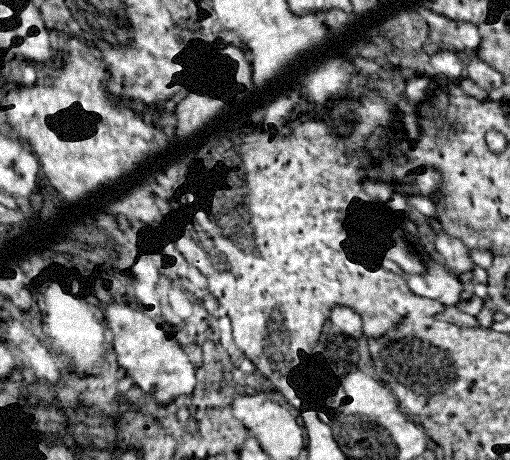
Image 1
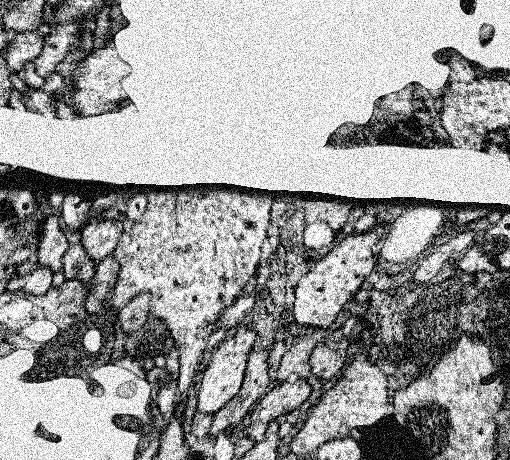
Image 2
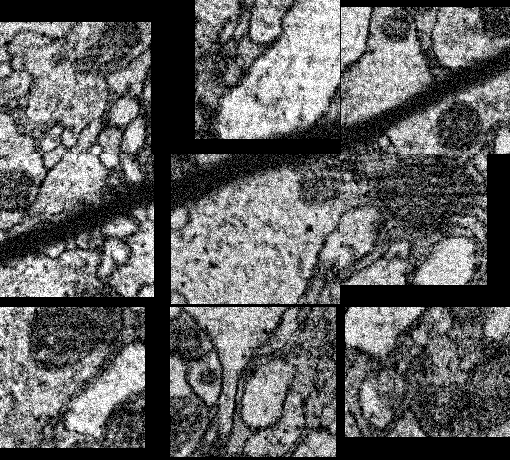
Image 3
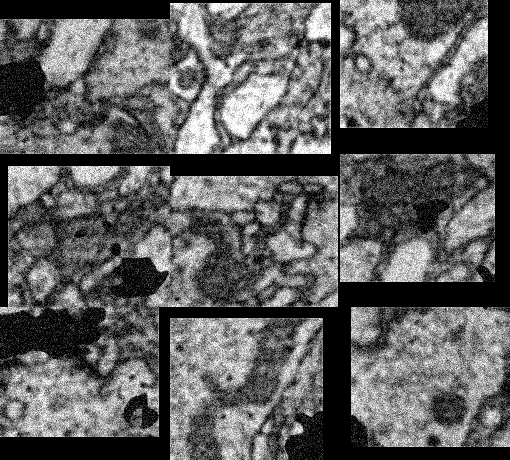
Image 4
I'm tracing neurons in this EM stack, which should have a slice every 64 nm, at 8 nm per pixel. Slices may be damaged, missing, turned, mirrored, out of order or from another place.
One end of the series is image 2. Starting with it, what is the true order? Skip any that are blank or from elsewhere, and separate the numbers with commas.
2, 3, 1, 4

